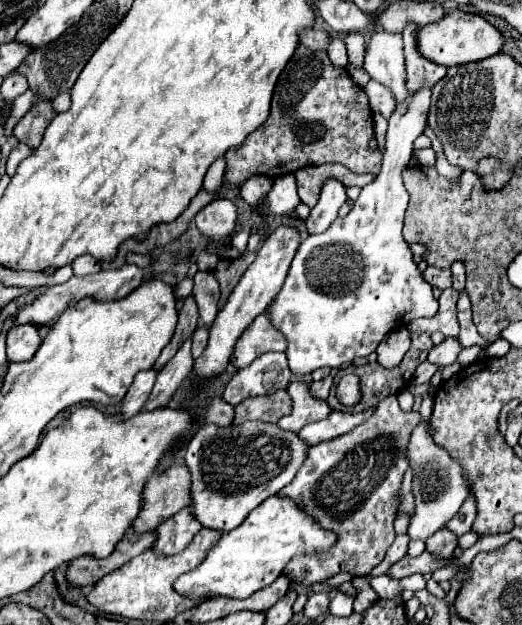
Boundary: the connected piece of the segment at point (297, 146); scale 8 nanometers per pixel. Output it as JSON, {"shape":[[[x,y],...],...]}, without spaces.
{"shape":[[[299,45],[275,85],[267,121],[241,147],[225,153],[225,179],[241,187],[251,175],[279,177],[307,165],[323,163],[345,165],[359,175],[377,175],[383,153],[367,147],[373,137],[373,111],[365,91],[353,83],[345,69],[331,65],[327,51],[311,51]]]}

